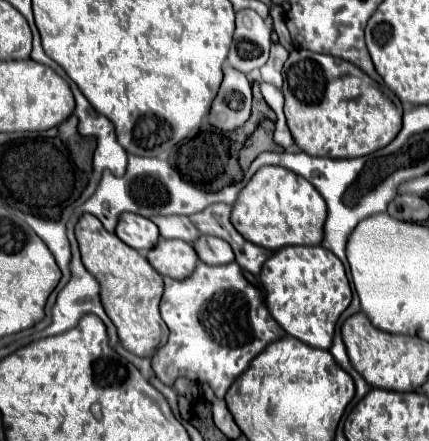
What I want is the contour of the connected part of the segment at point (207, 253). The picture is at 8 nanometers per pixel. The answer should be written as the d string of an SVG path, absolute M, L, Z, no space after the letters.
M199 237L195 241L195 251L207 265L227 265L235 259L231 245L217 237Z

